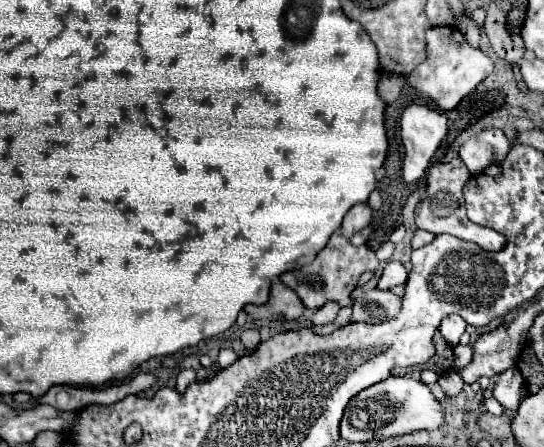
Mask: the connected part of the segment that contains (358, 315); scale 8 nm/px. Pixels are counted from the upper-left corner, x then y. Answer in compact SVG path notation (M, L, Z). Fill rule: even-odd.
M375 288L355 300L351 322L379 324L397 316L399 310L401 310L401 296Z

